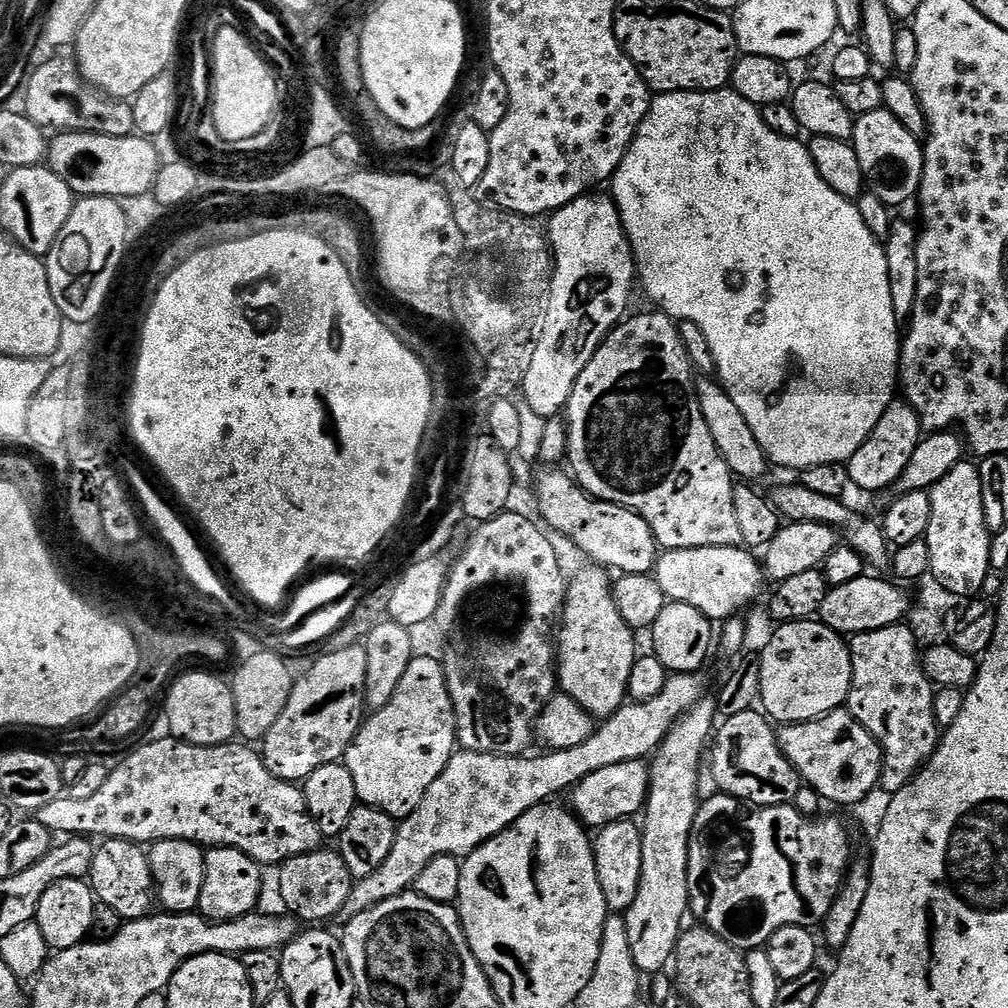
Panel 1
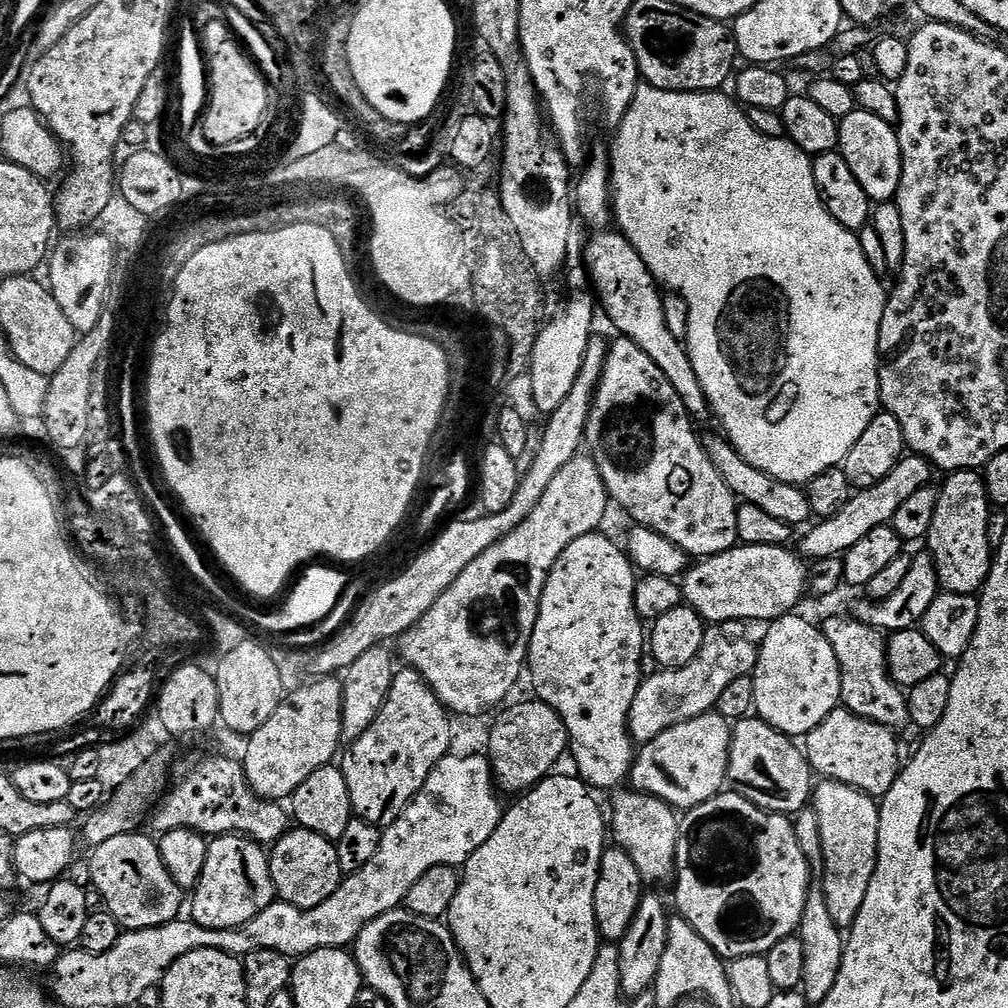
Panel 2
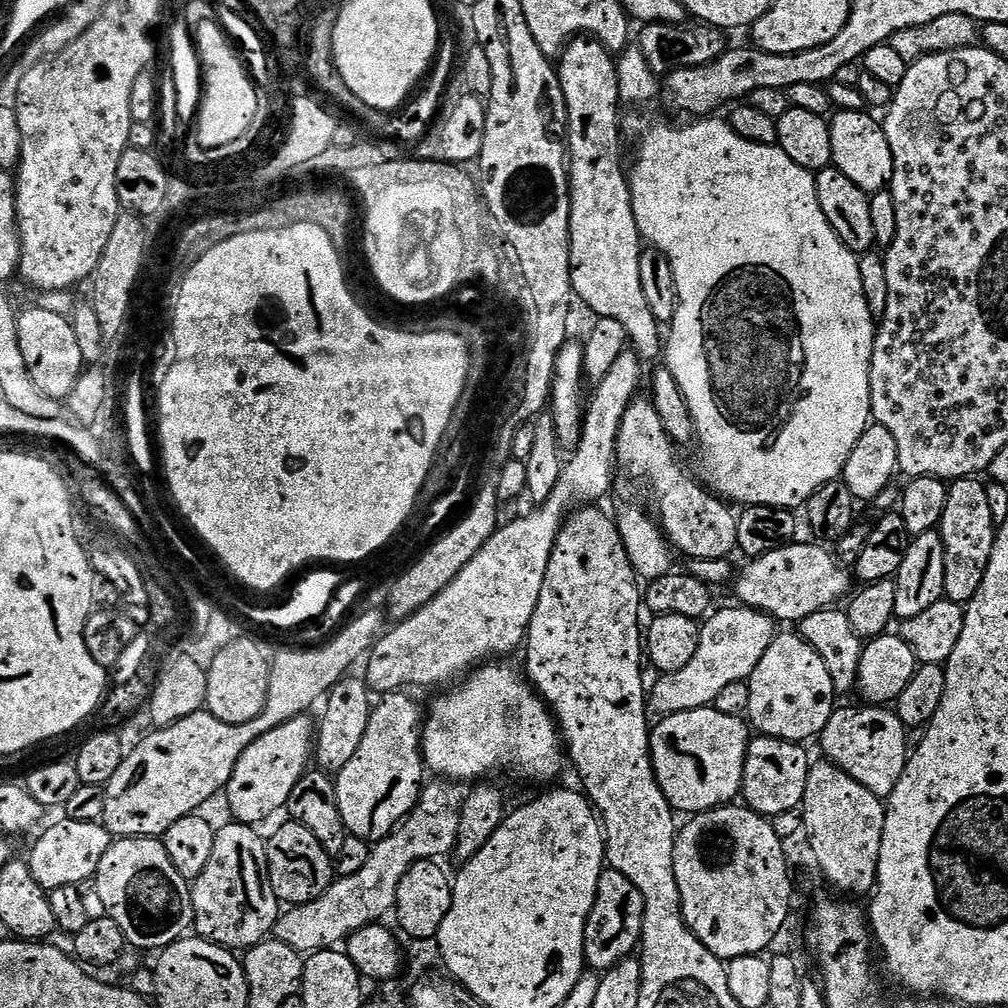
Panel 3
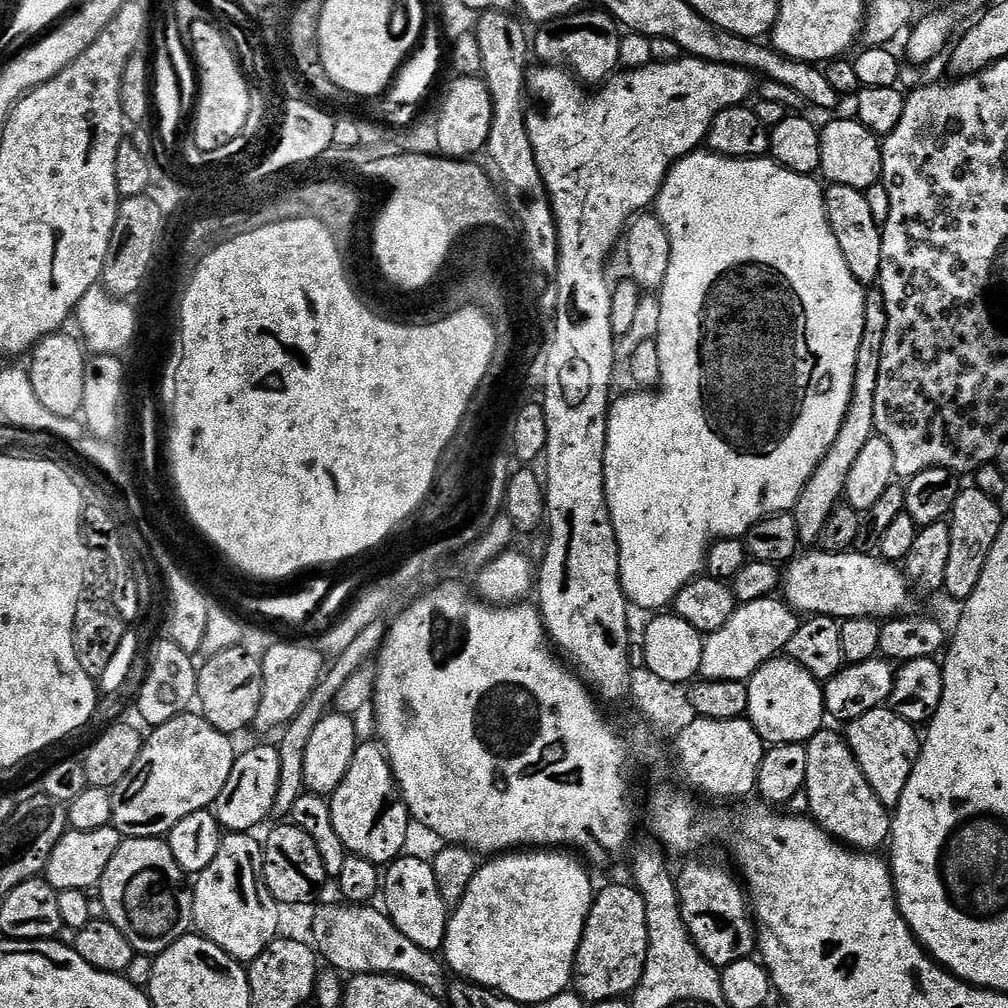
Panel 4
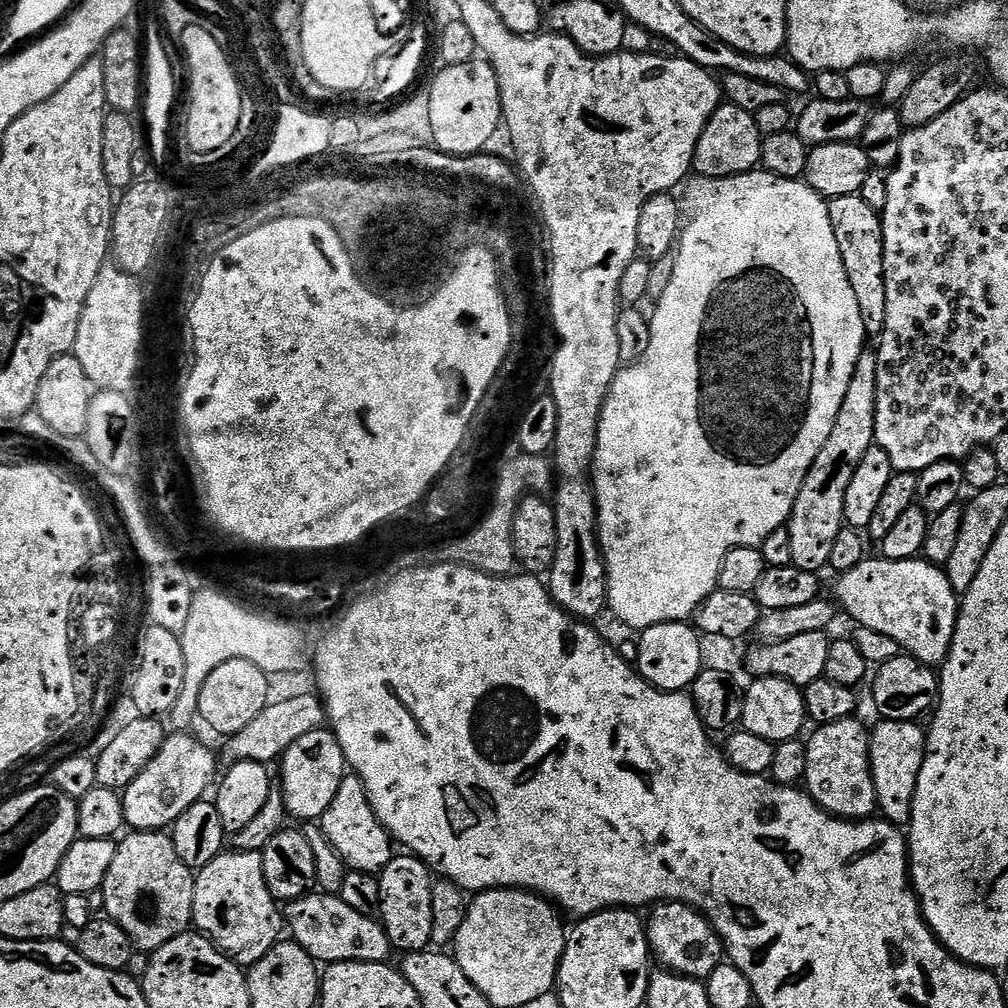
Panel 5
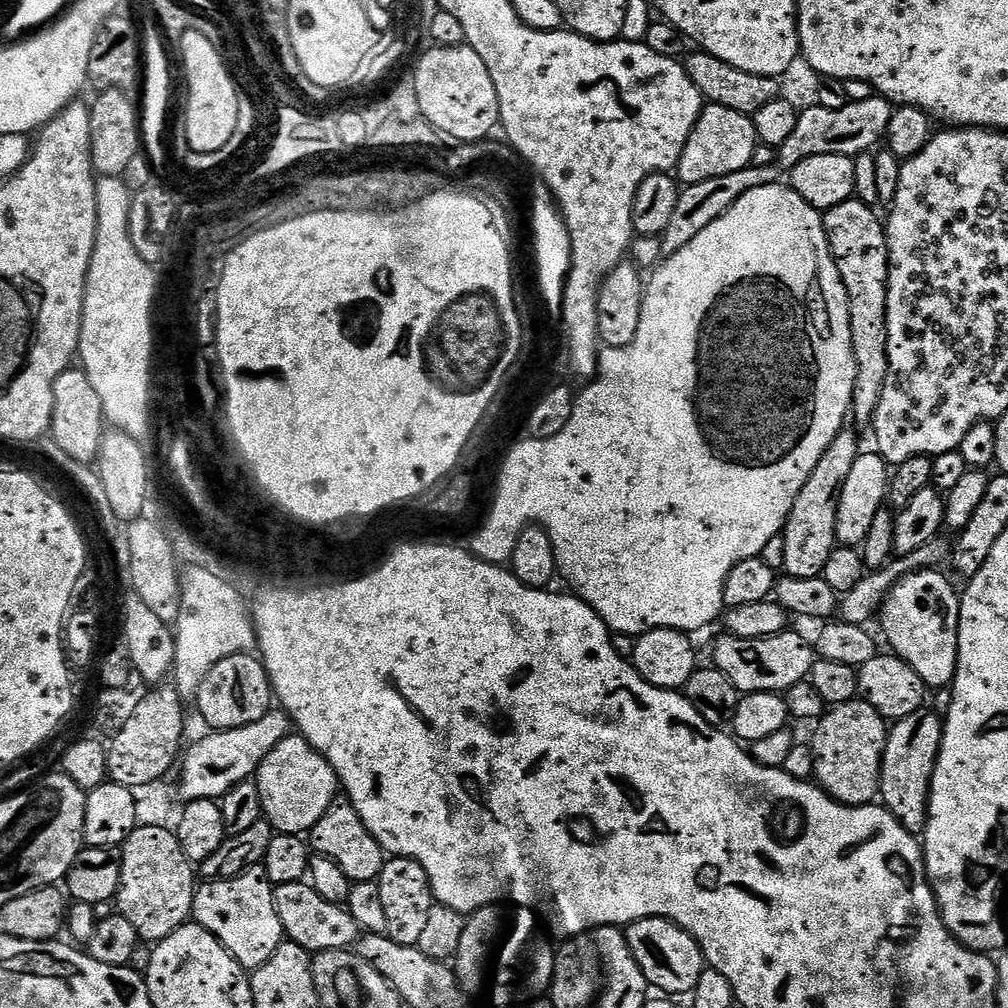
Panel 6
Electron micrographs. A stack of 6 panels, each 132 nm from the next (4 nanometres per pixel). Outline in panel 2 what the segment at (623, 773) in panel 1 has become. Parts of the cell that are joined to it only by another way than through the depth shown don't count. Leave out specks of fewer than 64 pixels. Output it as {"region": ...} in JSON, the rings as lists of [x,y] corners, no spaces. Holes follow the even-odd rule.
{"region":[[[716,711],[670,726],[639,749],[632,765],[630,784],[637,792],[657,796],[673,809],[687,810],[719,796],[728,778],[728,751],[732,724]]]}

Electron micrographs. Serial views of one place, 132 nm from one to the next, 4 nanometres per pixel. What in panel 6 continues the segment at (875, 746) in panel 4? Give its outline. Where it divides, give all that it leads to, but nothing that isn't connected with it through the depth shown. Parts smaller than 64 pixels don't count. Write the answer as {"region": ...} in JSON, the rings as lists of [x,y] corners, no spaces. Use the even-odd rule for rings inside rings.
{"region":[[[928,711],[910,714],[889,727],[888,741],[884,747],[884,765],[880,771],[878,796],[883,807],[905,830],[913,834],[923,833],[924,825],[928,822],[928,791],[940,753],[940,740],[944,736],[941,717]]]}

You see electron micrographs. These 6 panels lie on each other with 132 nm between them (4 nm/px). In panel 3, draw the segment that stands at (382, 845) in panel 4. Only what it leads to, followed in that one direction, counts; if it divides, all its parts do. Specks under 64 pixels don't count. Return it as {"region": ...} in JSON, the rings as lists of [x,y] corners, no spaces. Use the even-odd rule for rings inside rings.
{"region":[[[401,690],[399,692],[390,692],[383,697],[384,700],[373,707],[370,714],[370,722],[366,726],[366,734],[362,734],[362,742],[358,746],[358,751],[354,753],[354,758],[350,758],[350,762],[346,762],[346,766],[342,766],[342,770],[335,773],[334,779],[336,781],[336,793],[338,794],[338,810],[342,810],[342,822],[346,826],[349,836],[357,836],[369,842],[377,840],[384,840],[390,833],[392,833],[399,824],[403,824],[404,819],[416,809],[416,804],[420,801],[420,793],[422,785],[426,780],[426,765],[422,755],[422,708],[415,704],[414,701],[408,697],[407,691]]]}

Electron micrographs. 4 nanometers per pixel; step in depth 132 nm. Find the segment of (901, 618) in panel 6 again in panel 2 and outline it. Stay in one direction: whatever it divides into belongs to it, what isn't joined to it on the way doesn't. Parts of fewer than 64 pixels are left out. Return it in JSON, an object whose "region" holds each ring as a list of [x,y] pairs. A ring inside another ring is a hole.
{"region":[[[741,543],[729,552],[697,559],[682,577],[682,596],[708,624],[731,620],[771,622],[797,611],[796,603],[806,596],[808,570],[791,547]]]}

